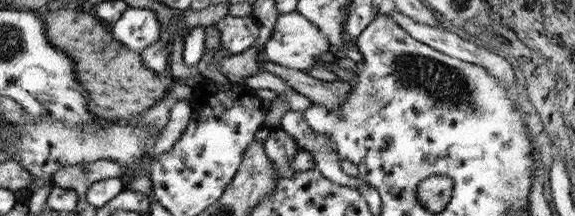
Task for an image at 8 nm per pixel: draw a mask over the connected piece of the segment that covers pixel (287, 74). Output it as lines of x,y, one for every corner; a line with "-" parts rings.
268,60
265,62
256,61
258,69
264,69
271,74
277,75
294,90
306,96
312,103
326,105
328,109
340,105
344,101
346,93
350,91
350,83
342,80
317,80
306,75
306,73
302,73
302,71
298,71
298,69
284,68
284,66
278,66
278,64

